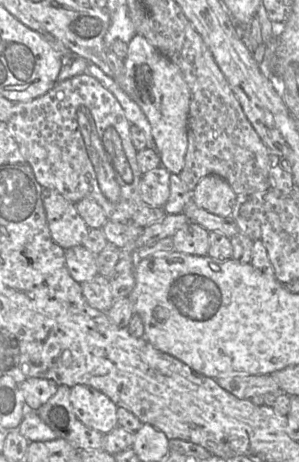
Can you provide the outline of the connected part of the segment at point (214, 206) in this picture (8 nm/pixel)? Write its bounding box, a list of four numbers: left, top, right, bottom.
[193,174,237,216]

